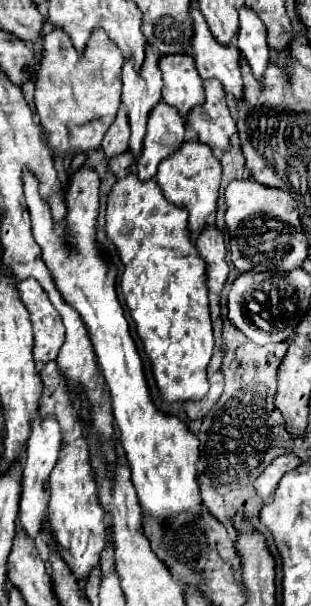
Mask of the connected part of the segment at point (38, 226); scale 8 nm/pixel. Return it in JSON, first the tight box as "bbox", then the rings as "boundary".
{"bbox":[21,163,201,519],"boundary":[[[83,163],[69,173],[67,185],[63,189],[63,201],[67,205],[67,217],[63,223],[53,221],[49,203],[39,195],[39,179],[31,171],[25,171],[21,177],[25,187],[25,201],[31,211],[33,235],[43,249],[43,261],[49,267],[57,289],[61,289],[61,295],[65,295],[65,301],[81,315],[91,337],[99,371],[105,377],[105,385],[109,387],[119,443],[129,461],[131,481],[137,489],[143,513],[157,519],[173,517],[181,511],[199,513],[201,497],[195,465],[199,459],[199,439],[179,417],[159,411],[151,399],[143,373],[143,361],[131,337],[123,307],[117,299],[117,271],[107,265],[95,235],[99,215],[97,171]]]}

